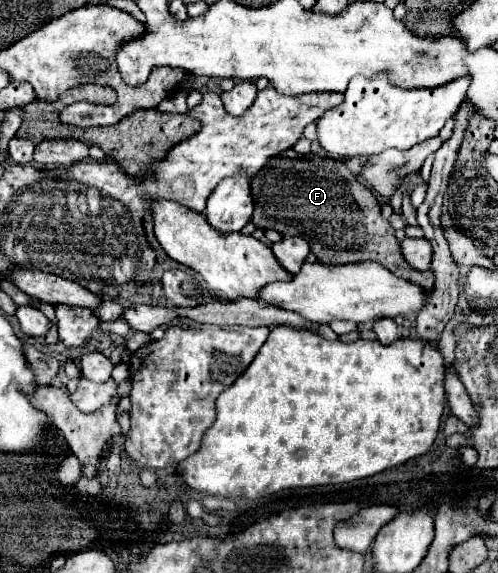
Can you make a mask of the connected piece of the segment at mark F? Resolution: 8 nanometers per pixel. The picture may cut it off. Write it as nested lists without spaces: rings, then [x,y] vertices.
[[[287,149],[283,151],[283,167],[279,167],[279,155],[275,155],[251,179],[251,197],[255,203],[251,223],[255,227],[275,229],[283,237],[301,235],[311,243],[311,251],[321,263],[377,261],[397,277],[433,289],[433,273],[415,271],[405,263],[395,229],[383,219],[373,191],[345,165],[319,155],[299,157],[295,149]]]

